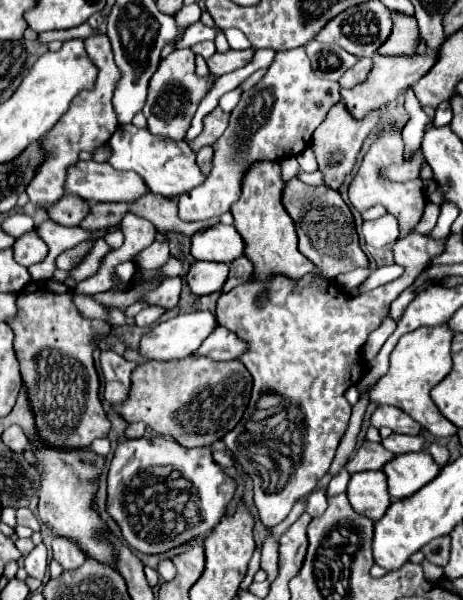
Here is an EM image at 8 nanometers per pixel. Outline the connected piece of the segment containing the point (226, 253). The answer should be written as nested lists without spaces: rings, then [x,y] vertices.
[[[216,224],[202,232],[196,232],[190,238],[190,254],[196,260],[210,262],[232,262],[242,256],[244,242],[234,226]]]

